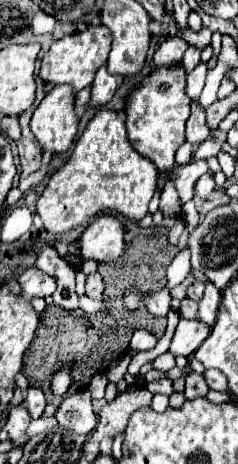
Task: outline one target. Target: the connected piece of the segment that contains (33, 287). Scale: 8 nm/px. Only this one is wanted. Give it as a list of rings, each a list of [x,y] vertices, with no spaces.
[[[34,266],[26,268],[16,280],[18,280],[18,284],[22,288],[22,296],[26,300],[48,298],[56,290],[56,280],[44,272],[36,270]]]

